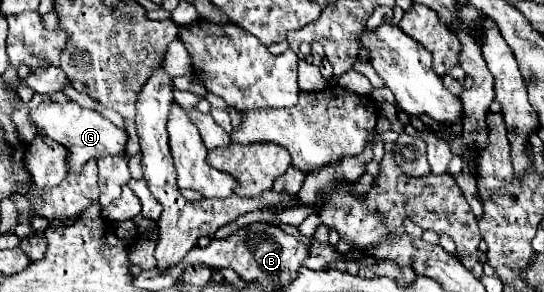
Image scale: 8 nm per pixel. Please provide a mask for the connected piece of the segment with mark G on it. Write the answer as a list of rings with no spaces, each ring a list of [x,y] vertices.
[[[48,102],[48,104],[42,104],[36,112],[30,114],[30,120],[42,130],[42,136],[58,140],[60,144],[64,144],[70,150],[68,172],[80,172],[82,166],[90,158],[116,156],[116,154],[122,154],[126,150],[126,142],[128,142],[126,130],[114,126],[110,120],[106,120],[104,116],[100,116],[94,110],[80,108],[76,102],[64,102],[64,104]]]

